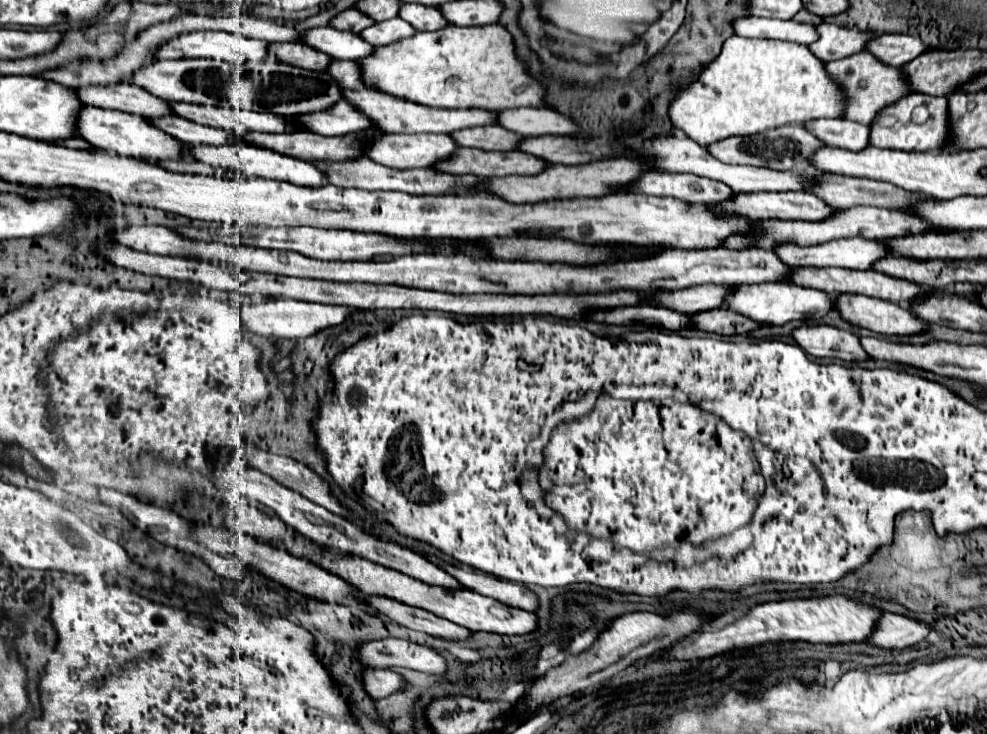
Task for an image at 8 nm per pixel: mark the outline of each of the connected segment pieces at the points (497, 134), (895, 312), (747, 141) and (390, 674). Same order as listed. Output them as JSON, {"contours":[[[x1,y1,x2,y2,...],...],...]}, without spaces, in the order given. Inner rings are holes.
{"contours":[[[487,125,487,127,469,127,463,131,451,133,451,137,461,147,477,147,485,151,515,151,523,141,523,135,507,131,501,125]],[[841,293,835,297,835,309,839,311,841,319,883,335,911,335,929,327,911,315,907,307,867,295]],[[783,125,783,127,775,127,775,129,767,129,765,133,757,133,757,135,735,135,735,137,727,137,721,141,715,141,707,147,707,151,723,161,723,163,731,163,731,165,755,165,755,167,769,167,769,169,779,169,779,171,787,171,787,169,799,169,803,165,803,161,807,161,807,155,811,155,811,151,815,151,815,147,821,147,823,143,817,141,803,125]],[[369,669,363,673,363,685,371,697,383,699,391,693,403,691,409,683,401,673,395,673,391,669]]]}

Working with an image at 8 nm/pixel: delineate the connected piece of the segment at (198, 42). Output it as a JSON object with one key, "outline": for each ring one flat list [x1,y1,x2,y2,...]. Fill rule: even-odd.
{"outline":[[197,31,179,35,179,39,173,39,171,43,167,43,167,47,159,49,159,59,183,59,183,57,221,59,229,63,275,59,275,55,269,53,267,41,247,39,223,31]]}

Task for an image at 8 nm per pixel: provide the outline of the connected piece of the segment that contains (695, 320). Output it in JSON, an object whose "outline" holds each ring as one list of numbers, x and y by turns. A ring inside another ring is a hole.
{"outline":[[711,309,711,311,699,311,689,315,691,323,695,329,699,331,709,331,709,333,719,333,719,335,733,335,733,333,747,333,755,327,759,327,759,323,755,323,753,319,739,315,731,309]]}

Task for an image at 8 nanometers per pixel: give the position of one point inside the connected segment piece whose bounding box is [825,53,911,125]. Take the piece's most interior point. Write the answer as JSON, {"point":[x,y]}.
{"point":[868,85]}

